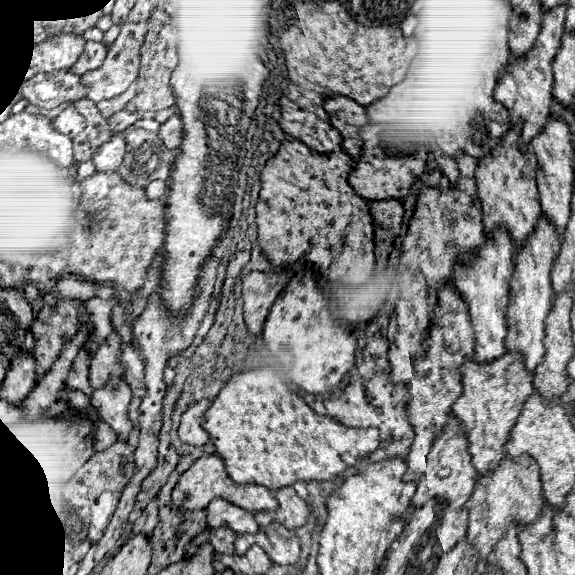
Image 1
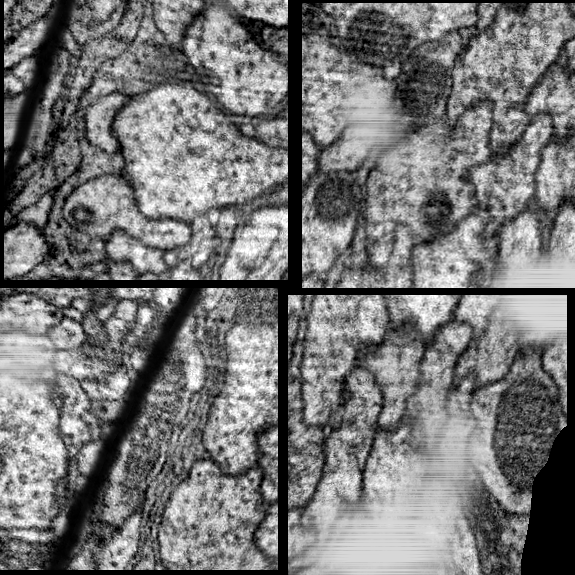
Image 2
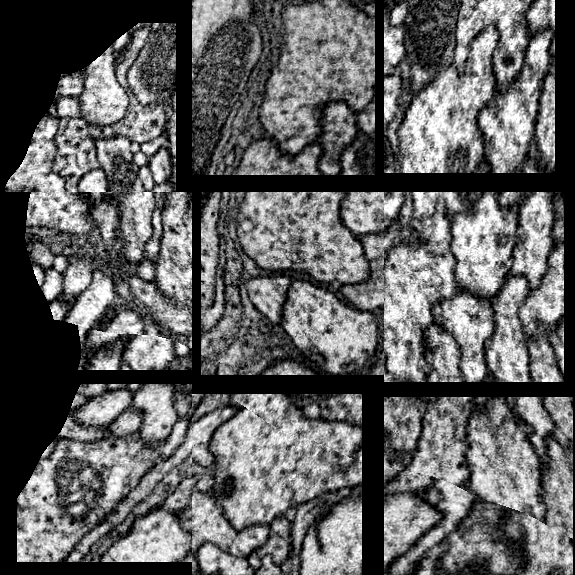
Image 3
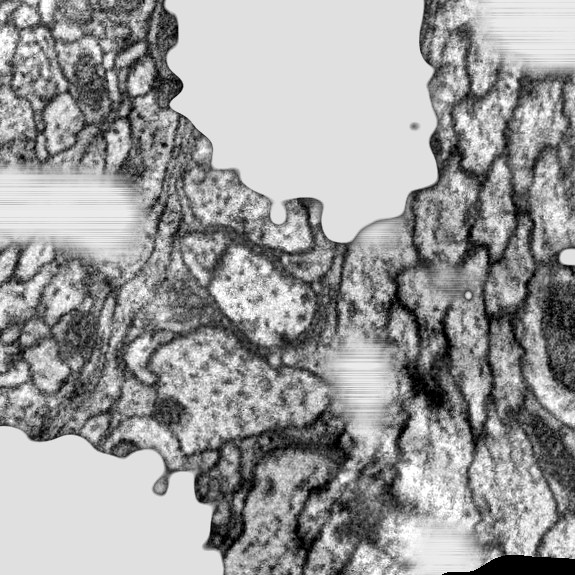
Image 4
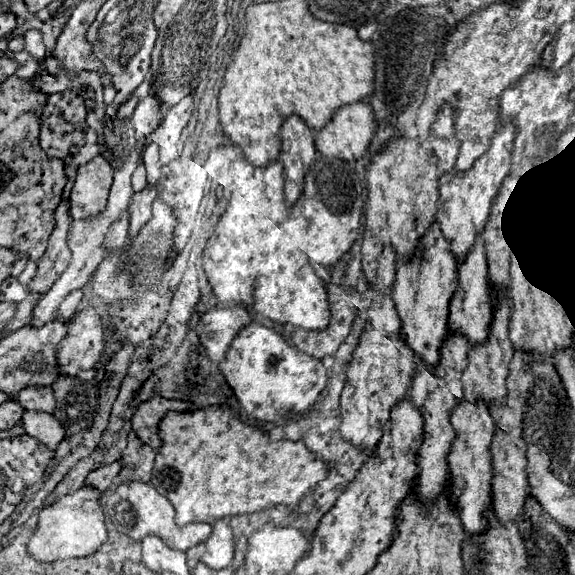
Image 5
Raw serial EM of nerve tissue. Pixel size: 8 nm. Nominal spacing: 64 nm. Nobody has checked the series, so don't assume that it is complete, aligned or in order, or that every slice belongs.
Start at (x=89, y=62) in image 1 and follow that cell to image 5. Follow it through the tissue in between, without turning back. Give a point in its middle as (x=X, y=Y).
(x=34, y=44)

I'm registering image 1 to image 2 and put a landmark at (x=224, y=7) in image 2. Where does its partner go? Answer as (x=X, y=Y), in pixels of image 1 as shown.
(x=310, y=274)

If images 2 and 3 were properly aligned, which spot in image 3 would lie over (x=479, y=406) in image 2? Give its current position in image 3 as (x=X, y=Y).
(x=553, y=336)

